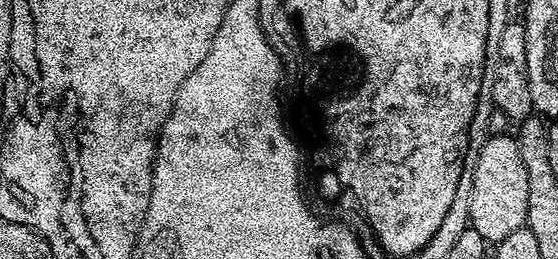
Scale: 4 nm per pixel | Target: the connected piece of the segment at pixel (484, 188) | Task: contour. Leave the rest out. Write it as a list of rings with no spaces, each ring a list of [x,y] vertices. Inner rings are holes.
[[[492,135],[480,150],[476,161],[475,179],[472,185],[471,228],[485,239],[486,243],[502,242],[525,223],[527,199],[530,188],[527,183],[527,168],[523,164],[521,146],[516,137]]]

